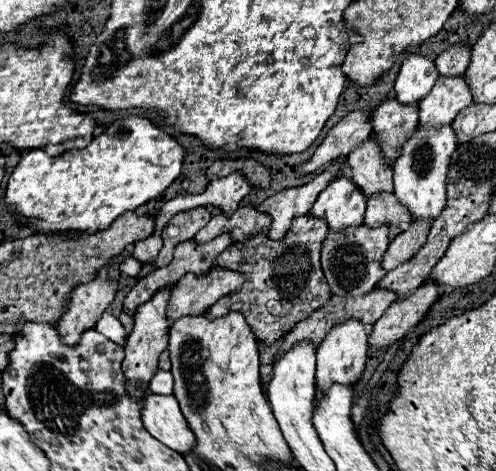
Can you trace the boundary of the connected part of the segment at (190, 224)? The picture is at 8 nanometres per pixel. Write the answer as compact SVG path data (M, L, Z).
M192 208L188 212L180 212L174 218L170 218L170 222L164 226L162 230L162 240L164 240L164 248L160 250L158 258L152 264L142 264L140 274L136 276L136 280L148 276L152 270L166 266L172 260L172 252L176 248L178 242L182 240L190 240L194 238L194 234L204 228L210 220L210 212L206 208Z

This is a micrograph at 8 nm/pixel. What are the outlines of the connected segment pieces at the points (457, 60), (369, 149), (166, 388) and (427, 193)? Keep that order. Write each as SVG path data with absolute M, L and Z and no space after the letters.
M452 44L436 60L436 68L444 76L462 76L470 62L470 46Z
M374 136L364 140L352 154L348 154L348 164L352 166L354 184L366 194L376 194L392 190L392 166L386 162L380 144Z
M156 370L148 388L154 394L170 394L172 392L172 376L166 370Z
M418 126L418 130L414 130L414 134L408 138L408 142L404 142L402 146L402 154L396 158L394 162L394 194L398 196L398 200L408 206L408 210L412 212L414 218L436 218L444 206L446 206L446 172L448 172L448 162L452 152L456 150L458 142L456 142L456 132L452 130L452 126L440 126L440 130L432 130L432 126Z

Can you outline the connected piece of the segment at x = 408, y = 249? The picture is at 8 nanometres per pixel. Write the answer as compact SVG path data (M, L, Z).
M410 222L408 230L400 232L400 234L390 242L390 246L388 246L386 254L384 254L382 266L384 266L386 270L392 270L392 268L396 268L398 264L410 260L412 254L416 254L418 248L426 242L430 224L432 224L432 222Z

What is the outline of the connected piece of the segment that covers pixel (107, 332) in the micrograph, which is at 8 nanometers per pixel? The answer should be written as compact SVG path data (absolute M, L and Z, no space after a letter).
M110 312L102 314L102 318L96 322L96 330L100 334L104 334L108 340L114 340L116 344L124 344L126 342L126 334L124 334L122 322L116 316L112 316Z

